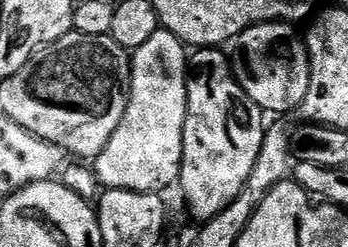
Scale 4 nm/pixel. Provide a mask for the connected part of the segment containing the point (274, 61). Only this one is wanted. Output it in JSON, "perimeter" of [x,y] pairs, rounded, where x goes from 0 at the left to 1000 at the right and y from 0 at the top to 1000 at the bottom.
{"perimeter":[[[756,89],[707,113],[664,174],[667,291],[701,360],[701,393],[750,449],[784,445],[793,462],[848,449],[879,389],[879,356],[891,356],[885,194],[876,158],[839,121],[848,117],[836,101],[810,89]]]}

